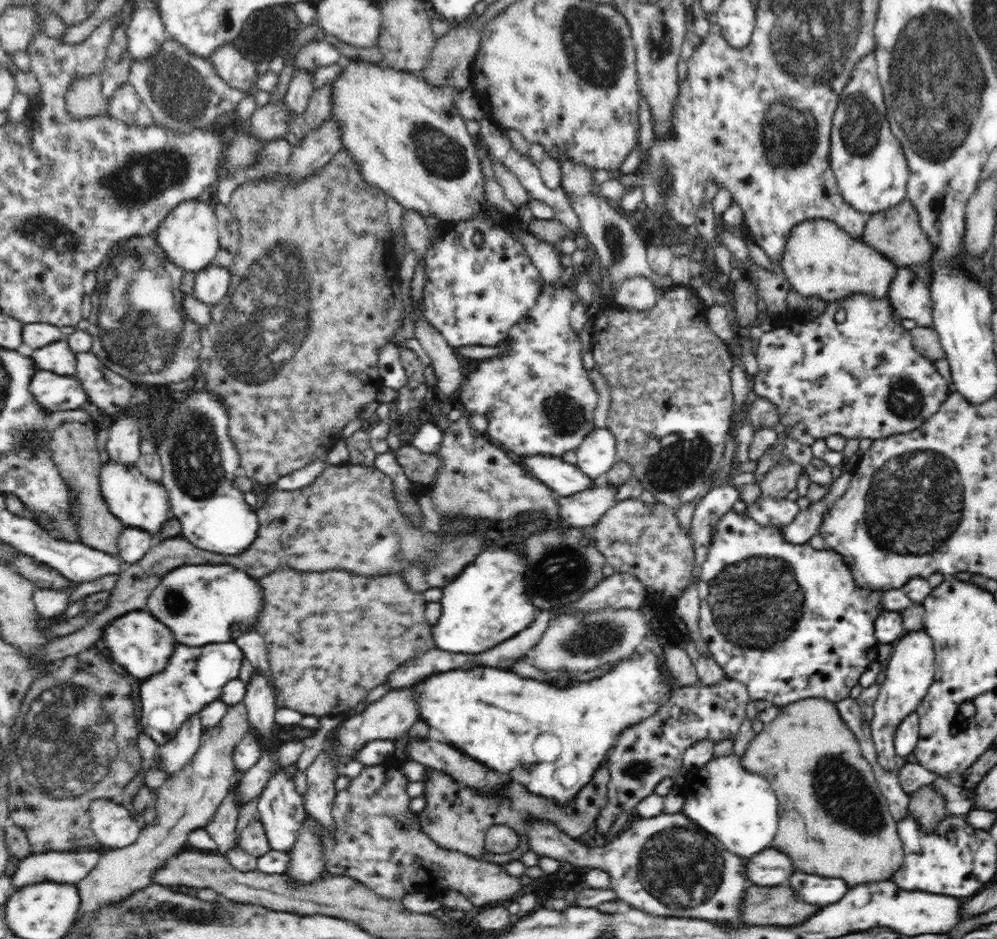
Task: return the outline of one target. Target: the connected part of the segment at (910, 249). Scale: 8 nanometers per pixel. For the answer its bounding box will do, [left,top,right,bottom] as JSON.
[862,198,933,267]

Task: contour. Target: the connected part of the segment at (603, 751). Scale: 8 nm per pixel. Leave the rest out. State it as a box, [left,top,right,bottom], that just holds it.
[414,652,676,807]

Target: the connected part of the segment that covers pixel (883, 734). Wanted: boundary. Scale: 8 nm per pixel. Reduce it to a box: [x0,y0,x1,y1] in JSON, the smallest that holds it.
[869,629,935,773]

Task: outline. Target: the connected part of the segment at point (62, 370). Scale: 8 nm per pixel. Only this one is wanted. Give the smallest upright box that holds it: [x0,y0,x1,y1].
[30,339,77,374]

